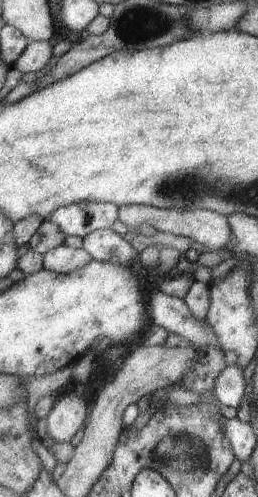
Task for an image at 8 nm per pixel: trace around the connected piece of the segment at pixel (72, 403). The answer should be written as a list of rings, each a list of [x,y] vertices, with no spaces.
[[[65,394],[58,397],[48,415],[49,435],[55,442],[69,443],[79,432],[79,428],[85,424],[85,418],[87,418],[87,406],[79,396]]]

